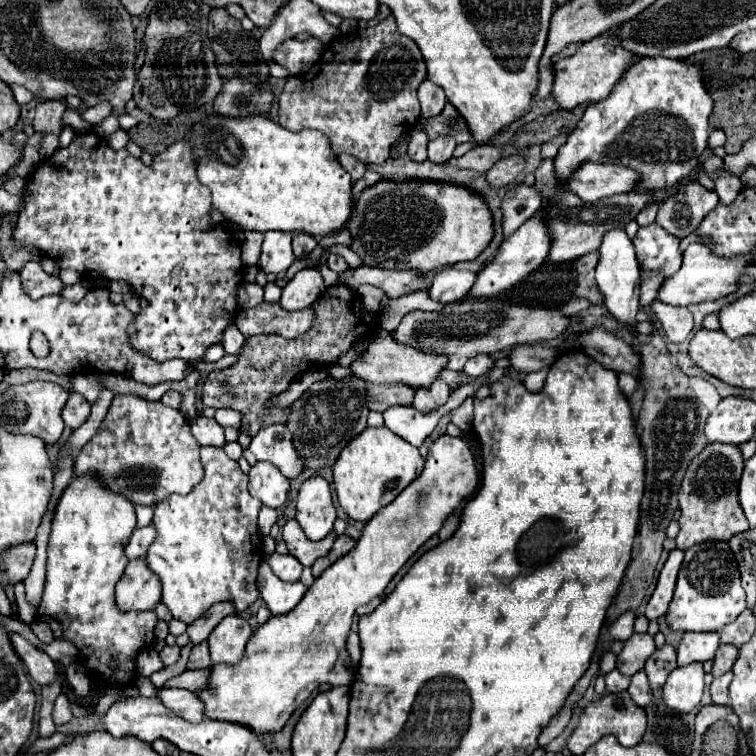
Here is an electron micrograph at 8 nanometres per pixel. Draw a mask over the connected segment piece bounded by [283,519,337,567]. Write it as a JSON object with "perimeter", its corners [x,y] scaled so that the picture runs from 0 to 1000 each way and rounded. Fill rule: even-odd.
{"perimeter":[[[382,687],[374,697],[374,716],[377,716],[382,731],[390,734],[401,750],[411,750],[422,737],[430,737],[438,729],[443,710],[446,708],[438,705],[425,716],[411,716],[401,708],[401,702],[390,687]]]}

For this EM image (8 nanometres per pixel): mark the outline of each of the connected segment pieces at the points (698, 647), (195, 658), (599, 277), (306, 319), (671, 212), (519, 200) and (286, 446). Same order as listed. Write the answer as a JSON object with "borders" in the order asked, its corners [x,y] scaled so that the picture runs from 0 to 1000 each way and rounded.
{"borders":[[[[906,837],[896,856],[896,880],[943,872],[951,856],[951,837]]],[[[274,848],[258,853],[253,858],[253,866],[250,866],[250,874],[247,874],[247,885],[271,885],[279,880],[279,869],[276,869],[276,856],[274,856]]],[[[808,303],[800,308],[792,327],[792,348],[787,353],[787,372],[792,385],[800,393],[800,403],[806,414],[824,430],[840,430],[840,417],[845,411],[845,351],[840,340],[840,329],[827,303]]],[[[345,401],[335,409],[316,411],[311,430],[324,446],[343,440],[366,440],[377,448],[388,448],[398,440],[406,440],[414,433],[414,425],[414,406],[396,411],[374,411],[369,401]]],[[[922,239],[906,242],[893,258],[874,269],[869,282],[869,298],[882,308],[903,316],[925,300],[927,290],[951,269],[951,258],[943,250],[933,250]]],[[[681,245],[679,250],[673,250],[663,266],[665,313],[676,311],[687,300],[687,295],[694,295],[713,276],[716,276],[716,258],[708,253],[708,247]]],[[[377,562],[348,565],[340,575],[332,578],[329,597],[340,604],[340,610],[364,615],[380,634],[388,634],[401,623],[396,602],[390,602],[385,586],[385,573],[377,567]]]]}

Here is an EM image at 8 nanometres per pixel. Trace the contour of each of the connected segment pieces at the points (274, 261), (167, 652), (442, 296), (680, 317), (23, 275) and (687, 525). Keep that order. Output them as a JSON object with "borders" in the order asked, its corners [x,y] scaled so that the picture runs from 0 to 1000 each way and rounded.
{"borders":[[[[353,306],[343,345],[345,358],[351,358],[353,364],[377,361],[390,343],[393,340],[385,329],[385,311],[374,306]]],[[[218,853],[216,856],[216,861],[210,864],[210,869],[213,869],[213,874],[216,874],[216,880],[231,880],[237,872],[239,872],[239,856],[237,853],[229,853],[229,856],[224,856],[224,853]]],[[[583,356],[578,361],[578,366],[573,369],[567,393],[583,403],[602,401],[618,390],[618,385],[623,382],[623,374],[628,374],[628,361],[623,361],[623,358]]],[[[864,398],[861,401],[861,414],[874,427],[885,451],[901,454],[911,446],[911,440],[917,435],[917,419],[914,419],[909,406],[888,406],[888,403]]],[[[49,345],[33,348],[33,353],[25,358],[25,369],[28,369],[30,385],[41,396],[52,396],[52,393],[60,393],[60,390],[75,390],[83,382],[81,369],[65,366],[57,358],[54,348],[49,348]]],[[[938,586],[909,620],[909,628],[901,639],[898,673],[901,673],[901,702],[893,713],[896,726],[909,729],[919,718],[933,716],[964,716],[967,708],[988,702],[991,692],[983,681],[983,673],[975,660],[975,642],[983,626],[983,604],[978,591],[956,591],[954,586]]]]}

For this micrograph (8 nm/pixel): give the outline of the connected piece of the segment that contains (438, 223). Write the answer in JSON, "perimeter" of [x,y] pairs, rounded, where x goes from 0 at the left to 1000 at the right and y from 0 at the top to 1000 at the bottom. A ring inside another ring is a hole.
{"perimeter":[[[504,237],[493,247],[485,247],[470,263],[470,274],[464,290],[459,292],[459,303],[464,308],[462,329],[480,343],[480,351],[501,356],[541,356],[552,361],[565,361],[565,358],[578,358],[597,348],[628,343],[647,324],[652,313],[652,287],[642,266],[631,255],[615,247],[597,242],[552,239],[552,237],[538,237],[538,239]]]}

